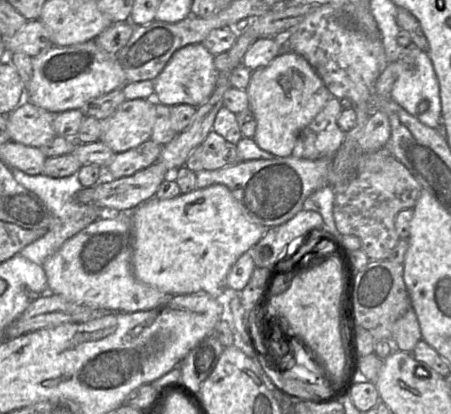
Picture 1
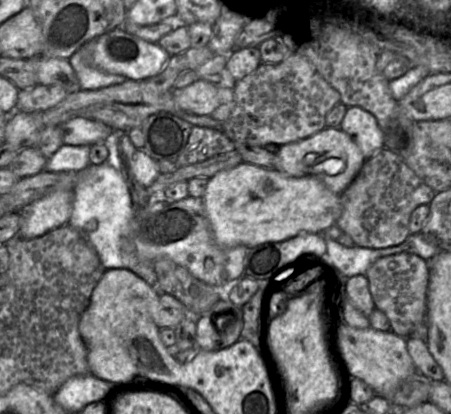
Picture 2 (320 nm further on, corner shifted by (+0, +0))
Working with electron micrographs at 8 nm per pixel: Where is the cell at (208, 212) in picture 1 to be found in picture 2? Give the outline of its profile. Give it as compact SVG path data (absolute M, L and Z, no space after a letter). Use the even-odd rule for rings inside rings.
M242 162L211 177L202 199L214 240L219 247L233 248L243 245L253 248L264 243L282 242L301 233L324 233L342 215L340 195L332 192L315 176L293 177L274 168Z

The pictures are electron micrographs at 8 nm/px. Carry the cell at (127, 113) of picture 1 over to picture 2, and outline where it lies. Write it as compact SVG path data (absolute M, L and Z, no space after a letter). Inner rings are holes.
M74 116L60 124L63 132L63 142L67 145L95 145L103 142L113 131L113 129L105 123Z

